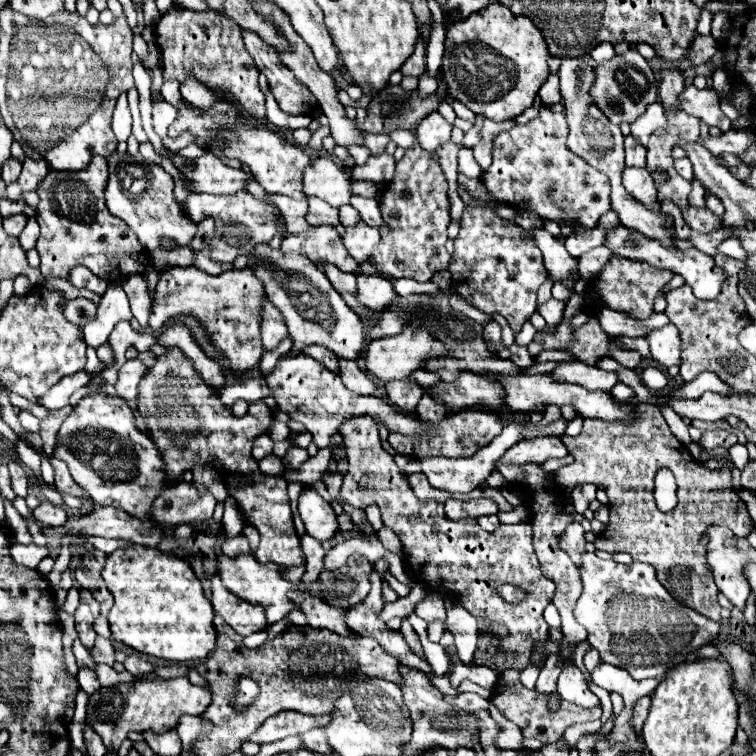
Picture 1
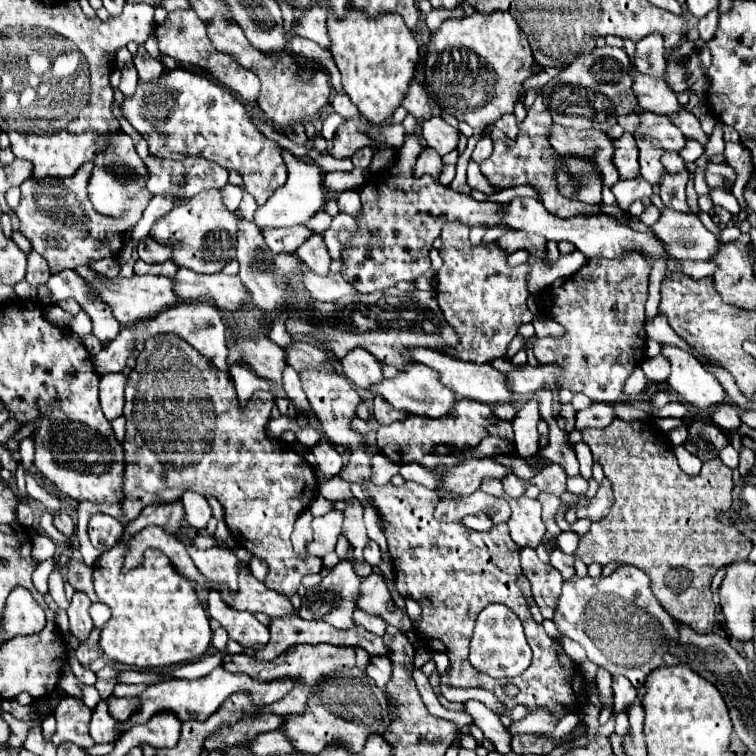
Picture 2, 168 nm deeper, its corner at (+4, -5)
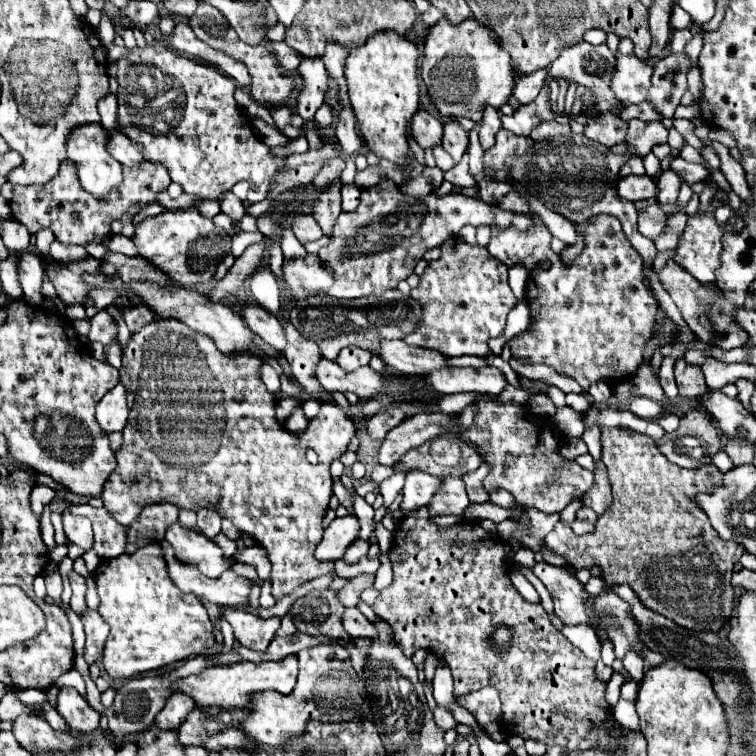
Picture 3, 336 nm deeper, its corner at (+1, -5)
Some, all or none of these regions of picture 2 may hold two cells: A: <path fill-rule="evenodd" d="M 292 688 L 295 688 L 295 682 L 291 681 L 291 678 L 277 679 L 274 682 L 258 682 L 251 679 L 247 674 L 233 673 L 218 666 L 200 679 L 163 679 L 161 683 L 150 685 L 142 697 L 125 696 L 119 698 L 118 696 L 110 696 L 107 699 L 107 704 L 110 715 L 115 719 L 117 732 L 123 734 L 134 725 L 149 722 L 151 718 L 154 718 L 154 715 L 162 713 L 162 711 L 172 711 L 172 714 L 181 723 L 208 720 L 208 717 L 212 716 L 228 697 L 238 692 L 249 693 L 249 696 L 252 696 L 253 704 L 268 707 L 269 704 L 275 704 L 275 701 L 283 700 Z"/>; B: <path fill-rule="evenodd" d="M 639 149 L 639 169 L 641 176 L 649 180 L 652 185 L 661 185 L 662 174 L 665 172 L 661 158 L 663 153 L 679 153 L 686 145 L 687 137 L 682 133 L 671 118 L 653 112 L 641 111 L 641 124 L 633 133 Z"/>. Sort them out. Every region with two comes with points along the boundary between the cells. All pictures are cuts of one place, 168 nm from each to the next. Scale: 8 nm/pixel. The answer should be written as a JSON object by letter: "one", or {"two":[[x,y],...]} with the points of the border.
{"A":{"two":[[142,697],[140,706],[130,716],[123,720],[115,720]]},"B":"one"}

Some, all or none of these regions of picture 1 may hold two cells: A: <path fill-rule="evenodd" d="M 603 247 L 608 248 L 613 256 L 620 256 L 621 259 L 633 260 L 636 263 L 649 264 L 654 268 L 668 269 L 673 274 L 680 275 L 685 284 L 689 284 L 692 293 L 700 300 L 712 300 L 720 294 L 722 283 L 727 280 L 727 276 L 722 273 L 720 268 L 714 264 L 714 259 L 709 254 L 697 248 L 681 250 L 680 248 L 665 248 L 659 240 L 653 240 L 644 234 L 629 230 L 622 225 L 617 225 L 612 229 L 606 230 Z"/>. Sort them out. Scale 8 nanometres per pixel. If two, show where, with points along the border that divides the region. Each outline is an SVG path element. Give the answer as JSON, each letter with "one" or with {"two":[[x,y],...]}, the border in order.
{"A":"one"}

